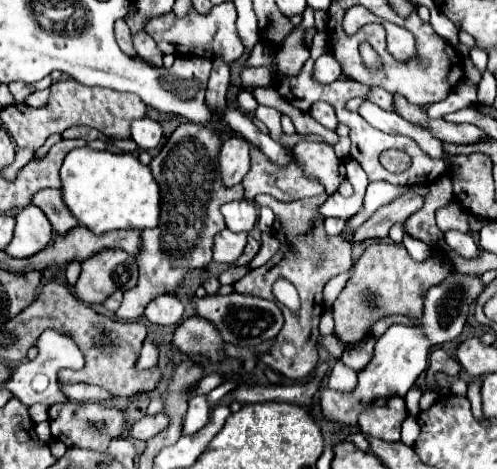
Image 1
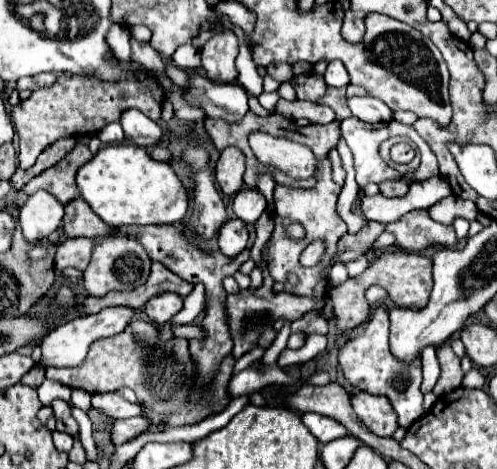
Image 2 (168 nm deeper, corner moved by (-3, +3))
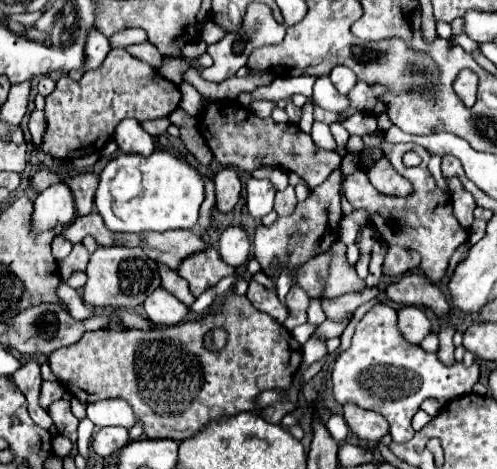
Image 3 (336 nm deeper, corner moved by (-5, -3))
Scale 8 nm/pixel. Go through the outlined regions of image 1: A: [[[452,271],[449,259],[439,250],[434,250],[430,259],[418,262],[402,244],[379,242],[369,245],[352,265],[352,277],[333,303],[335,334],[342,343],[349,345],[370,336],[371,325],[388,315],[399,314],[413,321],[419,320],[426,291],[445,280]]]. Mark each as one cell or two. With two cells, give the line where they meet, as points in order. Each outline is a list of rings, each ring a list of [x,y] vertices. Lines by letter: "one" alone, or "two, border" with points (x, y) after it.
A: one

